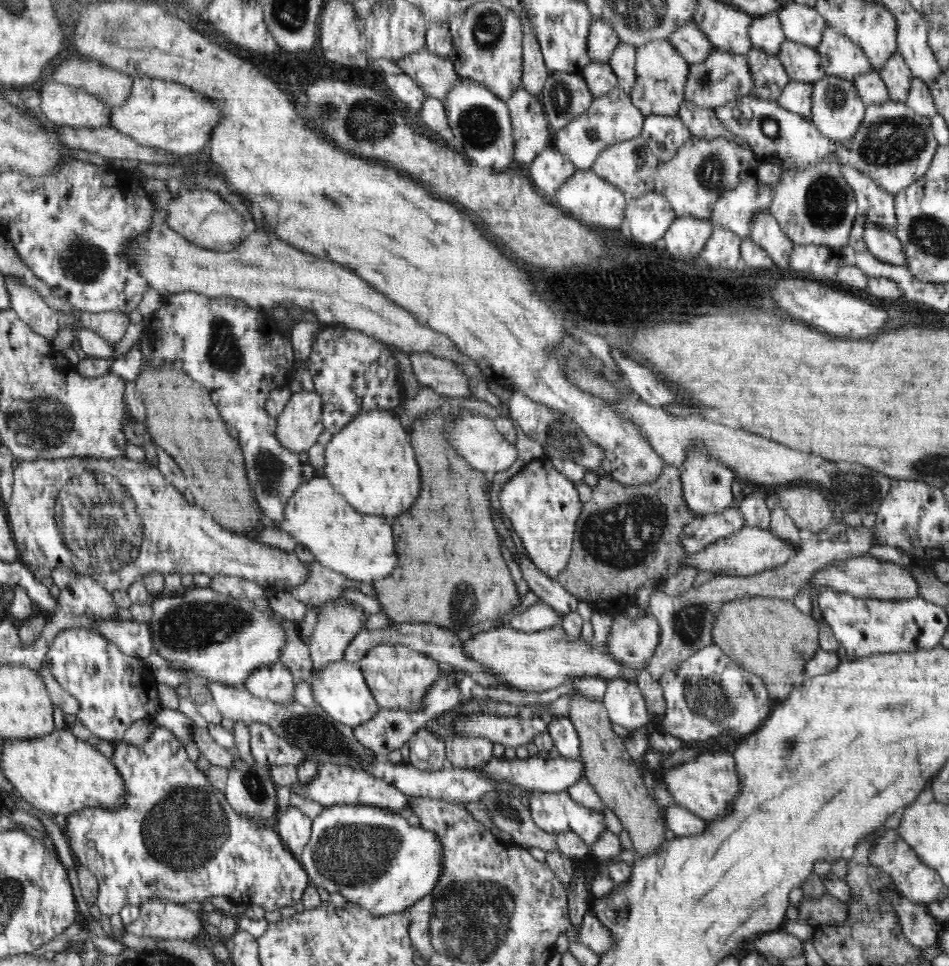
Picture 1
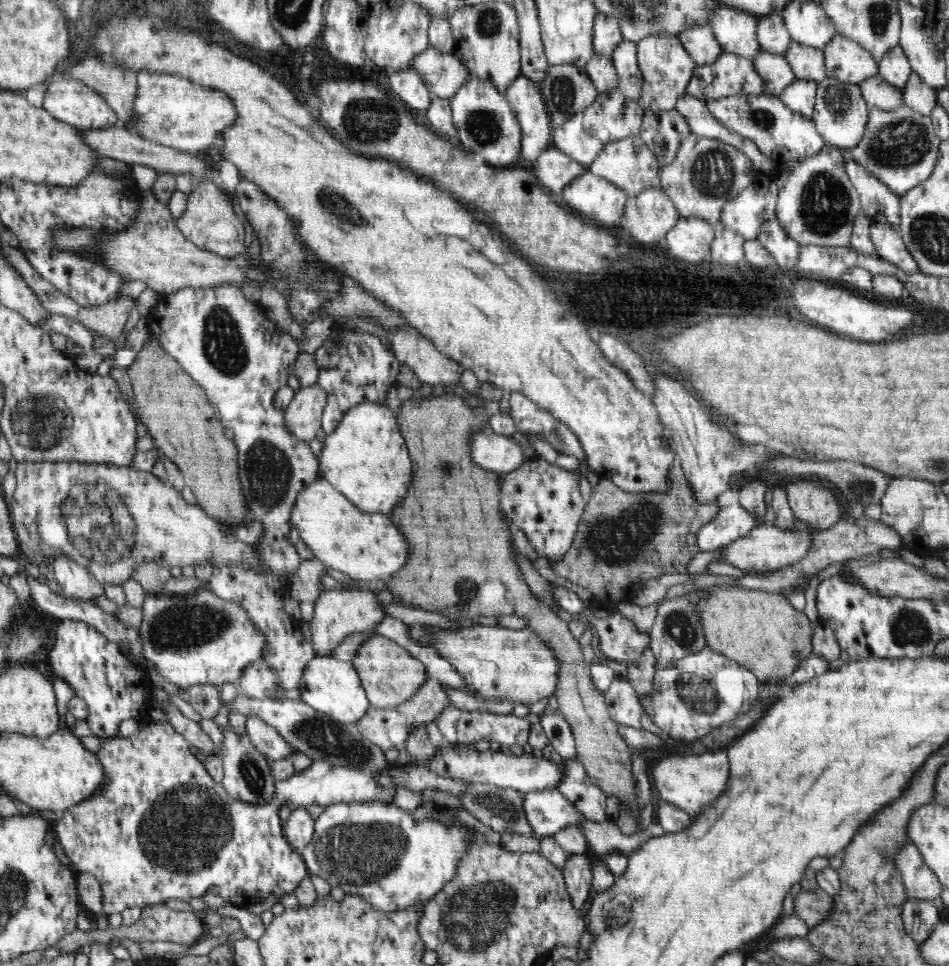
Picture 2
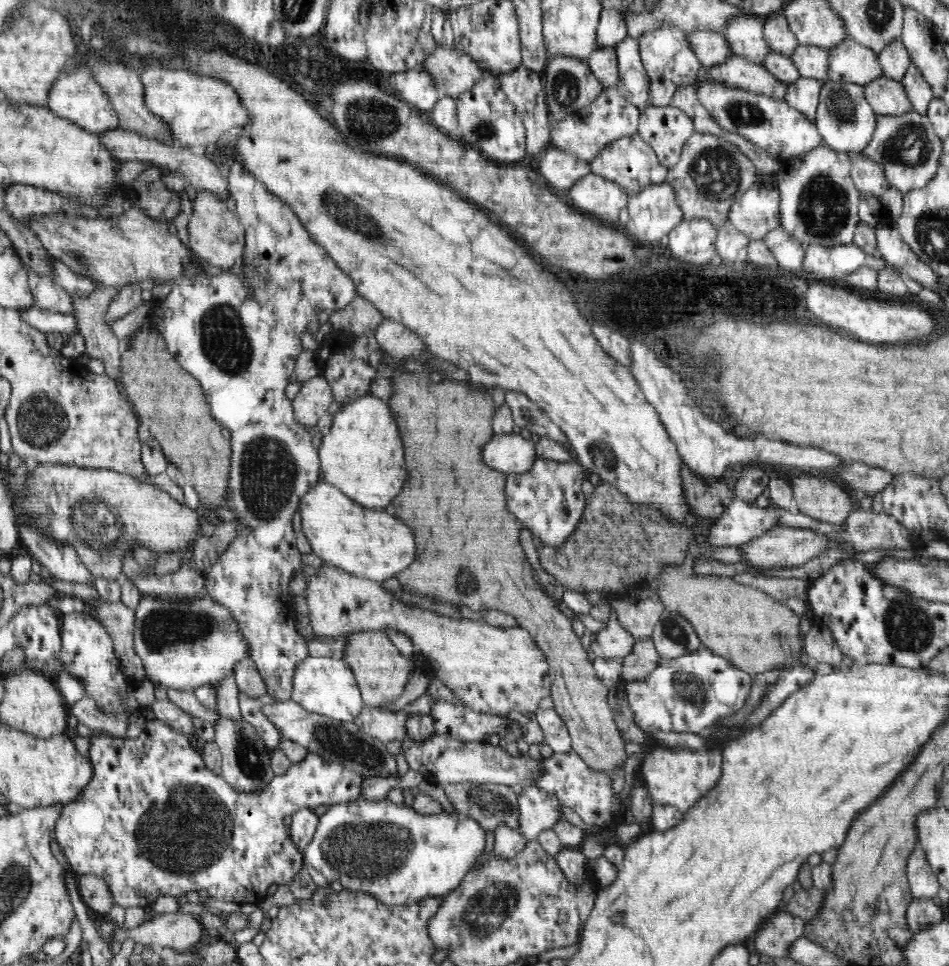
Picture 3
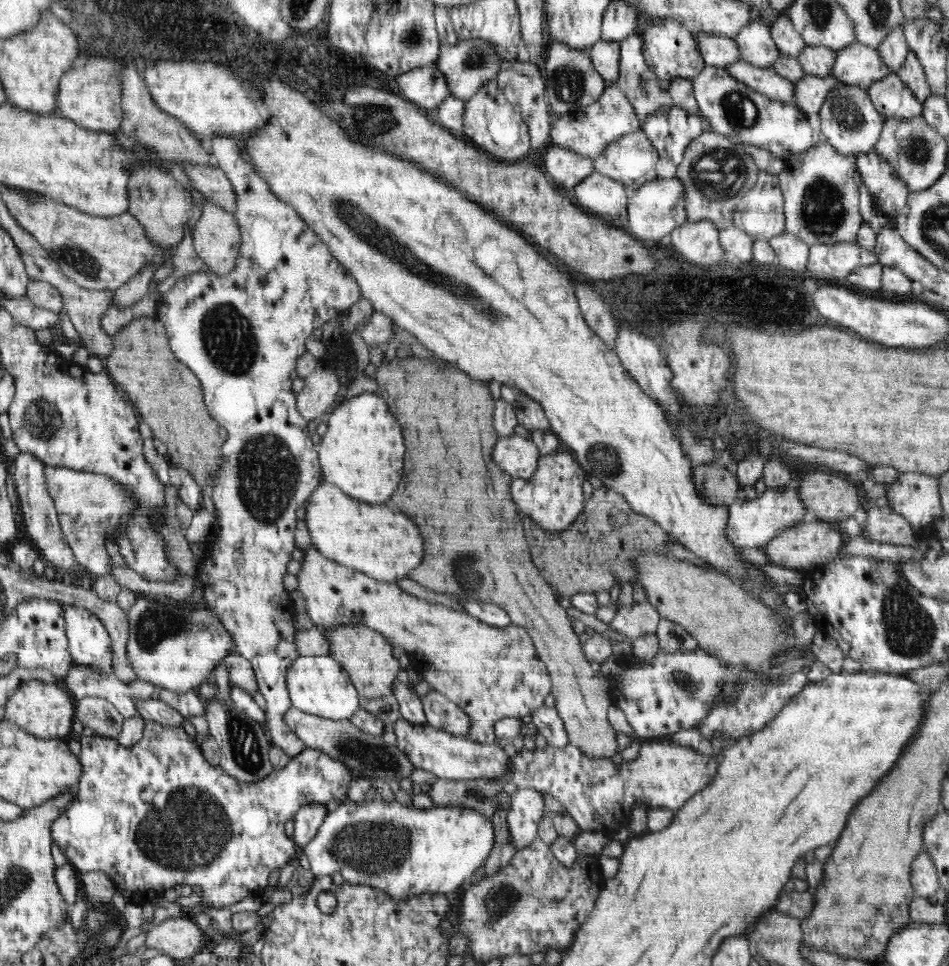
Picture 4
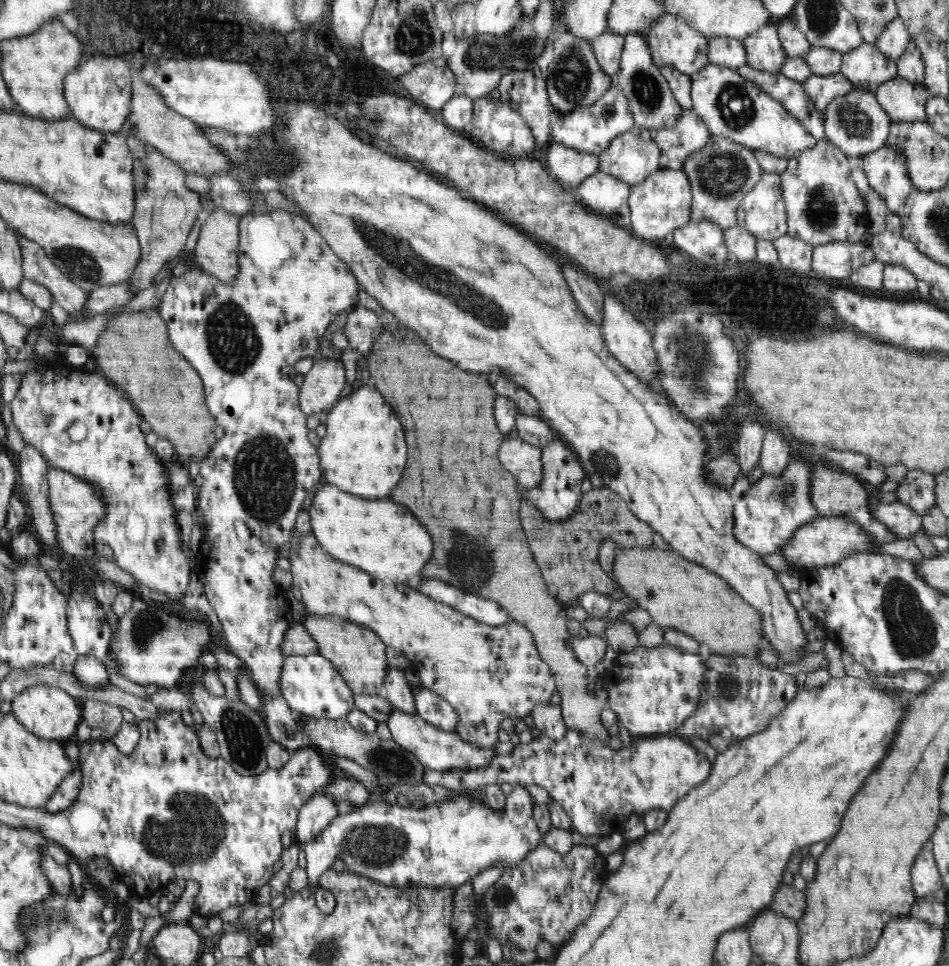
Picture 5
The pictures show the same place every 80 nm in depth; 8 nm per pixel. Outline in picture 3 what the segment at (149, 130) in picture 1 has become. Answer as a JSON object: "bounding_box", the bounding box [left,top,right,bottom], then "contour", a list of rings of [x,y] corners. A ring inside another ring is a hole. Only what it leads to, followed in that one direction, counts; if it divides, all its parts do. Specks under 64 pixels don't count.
{"bounding_box":[138,66,249,152],"contour":[[[145,66],[138,70],[145,108],[165,124],[175,144],[181,148],[200,152],[208,144],[218,142],[224,132],[244,127],[244,120],[249,120],[241,102],[236,102],[236,92],[220,80],[168,67]]]}

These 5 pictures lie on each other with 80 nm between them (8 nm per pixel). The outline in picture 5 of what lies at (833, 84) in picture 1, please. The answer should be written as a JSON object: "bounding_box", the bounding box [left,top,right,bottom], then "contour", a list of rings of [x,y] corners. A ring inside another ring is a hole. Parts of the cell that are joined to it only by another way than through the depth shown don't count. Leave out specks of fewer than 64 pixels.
{"bounding_box":[823,87,893,158],"contour":[[[857,87],[848,94],[832,98],[823,113],[825,138],[851,158],[862,158],[883,148],[888,138],[889,123],[893,122],[876,101],[874,93]]]}

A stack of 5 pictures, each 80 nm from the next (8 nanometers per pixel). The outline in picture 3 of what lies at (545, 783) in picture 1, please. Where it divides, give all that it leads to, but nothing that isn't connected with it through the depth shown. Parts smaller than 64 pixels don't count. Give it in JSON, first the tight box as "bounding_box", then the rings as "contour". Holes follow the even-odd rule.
{"bounding_box":[401,733,543,787],"contour":[[[408,733],[401,740],[401,751],[406,758],[409,768],[424,774],[429,779],[440,783],[492,783],[512,786],[519,784],[522,787],[535,786],[535,780],[541,775],[543,768],[541,760],[532,759],[529,755],[512,756],[499,745],[489,742],[461,741],[434,733],[421,743],[416,743],[408,737]]]}

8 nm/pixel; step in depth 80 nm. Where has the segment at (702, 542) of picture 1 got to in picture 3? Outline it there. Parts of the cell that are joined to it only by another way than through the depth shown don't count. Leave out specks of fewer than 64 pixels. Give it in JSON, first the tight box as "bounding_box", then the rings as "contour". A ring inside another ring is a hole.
{"bounding_box":[705,499,782,547],"contour":[[[735,499],[705,534],[705,544],[714,547],[740,546],[769,527],[779,524],[782,514],[774,502],[766,509]]]}

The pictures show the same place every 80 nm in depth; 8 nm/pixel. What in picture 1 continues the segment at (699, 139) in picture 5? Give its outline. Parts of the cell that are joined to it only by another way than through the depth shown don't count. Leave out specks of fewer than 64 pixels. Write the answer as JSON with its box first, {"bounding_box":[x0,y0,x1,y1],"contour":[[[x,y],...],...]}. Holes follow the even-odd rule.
{"bounding_box":[641,114,692,162],"contour":[[[651,114],[645,116],[641,137],[648,143],[652,154],[661,162],[674,158],[676,151],[686,143],[692,134],[679,115],[662,117]]]}

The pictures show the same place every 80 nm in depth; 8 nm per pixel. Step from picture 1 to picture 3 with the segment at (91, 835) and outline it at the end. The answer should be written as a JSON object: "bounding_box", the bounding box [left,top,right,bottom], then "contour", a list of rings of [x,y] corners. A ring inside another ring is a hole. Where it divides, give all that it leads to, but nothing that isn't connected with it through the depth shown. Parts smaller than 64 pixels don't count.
{"bounding_box":[52,718,362,909],"contour":[[[156,718],[147,719],[144,730],[130,741],[125,738],[110,737],[108,734],[91,735],[88,758],[94,765],[94,778],[86,786],[86,790],[80,794],[80,798],[62,806],[60,818],[55,822],[55,832],[52,835],[64,851],[66,859],[68,859],[68,868],[75,875],[92,874],[95,877],[102,878],[105,885],[108,886],[110,895],[112,895],[112,904],[119,904],[124,909],[152,906],[160,897],[184,897],[189,892],[198,892],[199,890],[206,890],[209,897],[224,902],[236,902],[238,904],[249,902],[258,905],[267,897],[267,890],[272,884],[290,886],[304,868],[303,854],[294,845],[294,841],[290,839],[289,828],[284,824],[284,816],[293,815],[297,810],[304,807],[314,809],[316,806],[322,806],[322,804],[332,806],[356,800],[360,796],[360,782],[362,782],[362,774],[346,768],[343,762],[330,762],[323,759],[319,754],[308,753],[302,762],[291,763],[290,768],[282,776],[275,774],[261,791],[249,793],[238,791],[232,788],[221,774],[217,775],[205,765],[202,753],[190,744],[186,735],[179,733],[170,726],[166,726]]]}

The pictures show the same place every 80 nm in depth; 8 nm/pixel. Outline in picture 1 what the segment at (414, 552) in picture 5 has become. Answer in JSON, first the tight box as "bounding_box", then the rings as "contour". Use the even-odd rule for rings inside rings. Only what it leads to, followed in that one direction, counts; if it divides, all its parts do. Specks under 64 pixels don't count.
{"bounding_box":[264,477,397,582],"contour":[[[314,477],[300,486],[289,496],[282,512],[282,520],[265,520],[264,526],[276,527],[277,530],[289,532],[297,543],[303,544],[326,570],[342,573],[346,578],[356,581],[374,582],[384,578],[397,565],[396,542],[392,540],[392,528],[384,518],[357,513],[345,502],[339,492],[326,477]]]}

